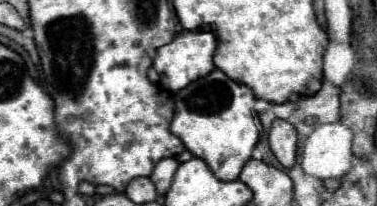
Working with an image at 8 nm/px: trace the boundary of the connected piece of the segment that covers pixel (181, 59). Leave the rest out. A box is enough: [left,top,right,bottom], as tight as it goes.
[154,30,216,92]

